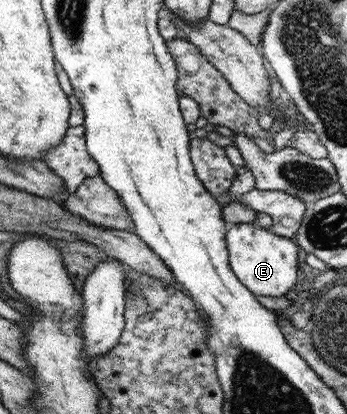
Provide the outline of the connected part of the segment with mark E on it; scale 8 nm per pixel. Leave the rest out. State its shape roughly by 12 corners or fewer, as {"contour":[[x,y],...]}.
{"contour":[[228,226],[230,264],[256,296],[297,282],[295,239]]}

